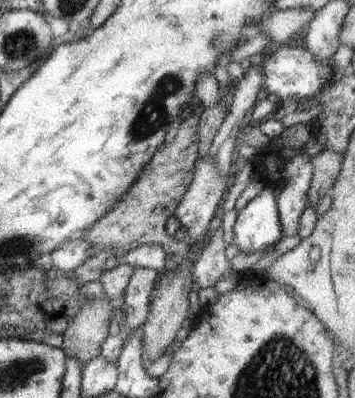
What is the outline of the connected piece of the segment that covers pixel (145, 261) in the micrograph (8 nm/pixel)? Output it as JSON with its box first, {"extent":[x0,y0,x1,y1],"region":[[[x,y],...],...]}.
{"extent":[105,245,168,272],"region":[[[143,245],[129,250],[124,258],[106,259],[105,266],[107,270],[110,270],[120,264],[128,264],[133,267],[153,268],[162,272],[167,258],[168,253],[159,245]]]}

